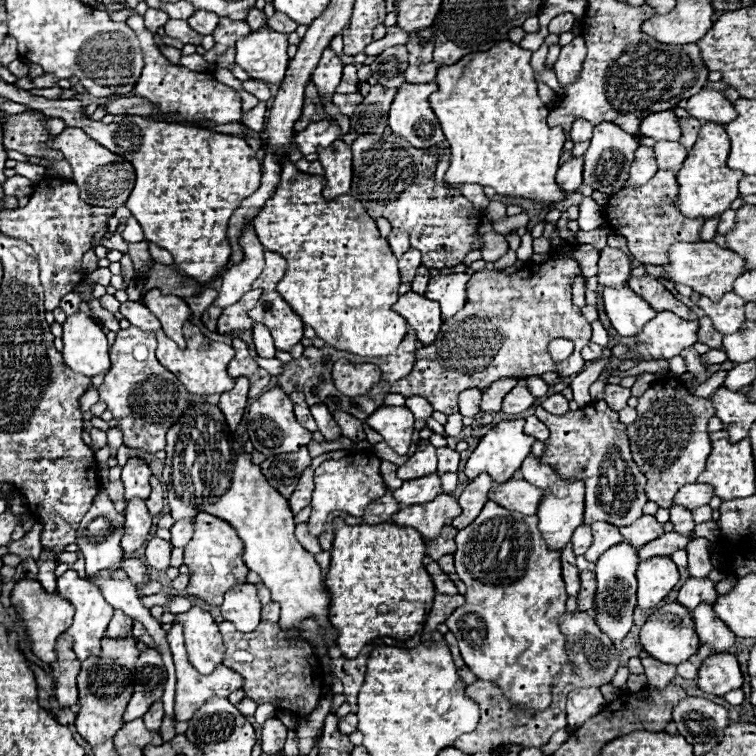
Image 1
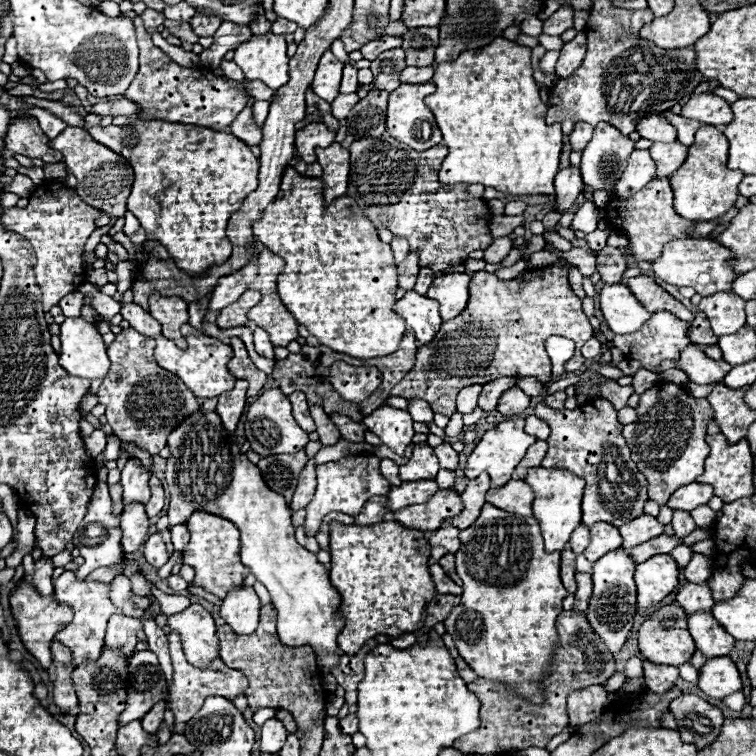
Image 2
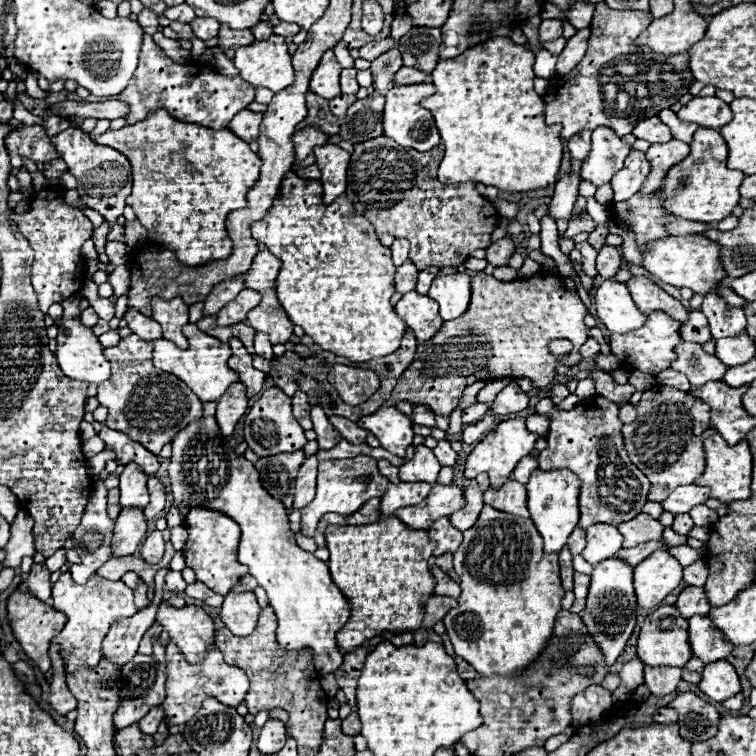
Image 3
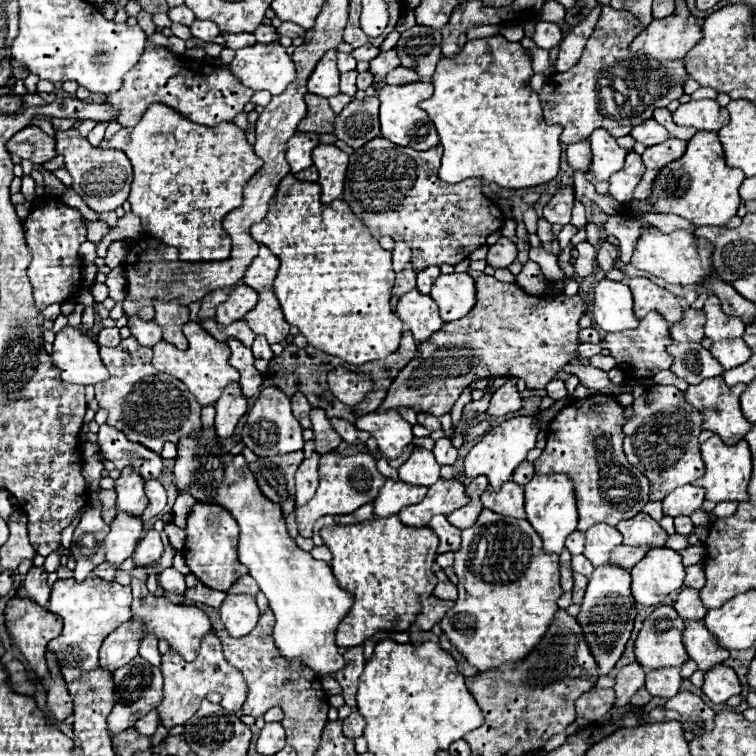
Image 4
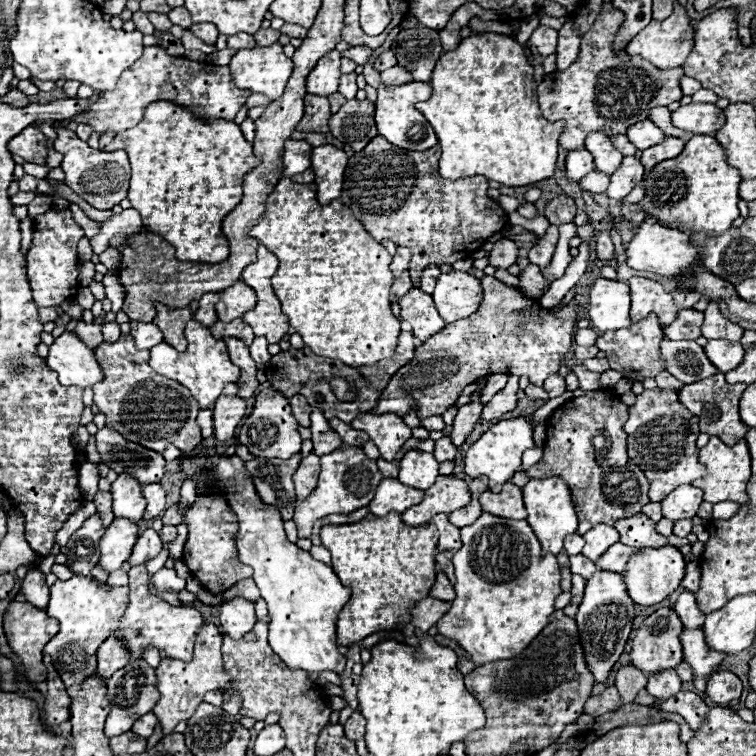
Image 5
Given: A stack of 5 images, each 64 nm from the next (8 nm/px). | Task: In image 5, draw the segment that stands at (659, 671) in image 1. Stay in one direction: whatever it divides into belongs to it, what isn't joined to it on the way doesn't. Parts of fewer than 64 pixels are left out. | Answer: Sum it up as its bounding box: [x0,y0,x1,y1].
[646,668,682,700]

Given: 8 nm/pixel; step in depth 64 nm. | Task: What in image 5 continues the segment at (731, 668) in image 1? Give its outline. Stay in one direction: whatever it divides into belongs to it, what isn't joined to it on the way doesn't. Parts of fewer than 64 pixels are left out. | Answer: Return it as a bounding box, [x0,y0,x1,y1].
[706,670,742,706]

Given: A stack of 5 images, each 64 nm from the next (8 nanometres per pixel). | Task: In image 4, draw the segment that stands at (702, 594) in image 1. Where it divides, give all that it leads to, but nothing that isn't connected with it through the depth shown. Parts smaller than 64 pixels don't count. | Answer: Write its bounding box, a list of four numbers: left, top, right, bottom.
[674,588,706,620]

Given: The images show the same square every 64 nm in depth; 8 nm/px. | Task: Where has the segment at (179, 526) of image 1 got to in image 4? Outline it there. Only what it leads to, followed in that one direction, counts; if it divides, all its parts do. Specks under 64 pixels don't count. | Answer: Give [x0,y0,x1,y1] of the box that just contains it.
[164,524,186,550]

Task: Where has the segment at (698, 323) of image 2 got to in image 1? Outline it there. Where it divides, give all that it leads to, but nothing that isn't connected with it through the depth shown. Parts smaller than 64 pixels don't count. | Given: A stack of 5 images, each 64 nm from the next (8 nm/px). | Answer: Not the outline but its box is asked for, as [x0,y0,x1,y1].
[698,318,722,348]

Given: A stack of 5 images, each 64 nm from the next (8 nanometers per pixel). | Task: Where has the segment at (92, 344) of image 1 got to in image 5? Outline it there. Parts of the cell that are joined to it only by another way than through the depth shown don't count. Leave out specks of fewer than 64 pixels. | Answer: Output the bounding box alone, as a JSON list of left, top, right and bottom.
[46,332,104,388]

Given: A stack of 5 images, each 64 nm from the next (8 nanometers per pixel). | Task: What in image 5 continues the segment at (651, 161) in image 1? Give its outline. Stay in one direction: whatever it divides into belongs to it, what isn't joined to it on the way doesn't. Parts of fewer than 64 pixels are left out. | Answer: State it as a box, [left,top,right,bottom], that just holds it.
[606,156,644,200]

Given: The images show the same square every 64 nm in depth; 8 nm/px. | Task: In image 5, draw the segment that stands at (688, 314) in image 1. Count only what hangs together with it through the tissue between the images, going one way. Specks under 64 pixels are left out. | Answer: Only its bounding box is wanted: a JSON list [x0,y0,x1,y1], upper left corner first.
[628,276,678,326]

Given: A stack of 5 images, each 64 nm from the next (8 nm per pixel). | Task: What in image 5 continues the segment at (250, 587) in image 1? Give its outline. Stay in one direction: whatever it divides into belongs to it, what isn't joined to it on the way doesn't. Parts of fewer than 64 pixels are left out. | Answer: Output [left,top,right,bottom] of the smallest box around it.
[220,598,256,640]

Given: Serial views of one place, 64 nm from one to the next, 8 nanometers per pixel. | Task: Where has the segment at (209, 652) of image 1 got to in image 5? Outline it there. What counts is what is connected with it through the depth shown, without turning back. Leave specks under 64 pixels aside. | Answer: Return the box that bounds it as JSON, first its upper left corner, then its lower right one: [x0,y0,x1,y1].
[114,564,206,662]

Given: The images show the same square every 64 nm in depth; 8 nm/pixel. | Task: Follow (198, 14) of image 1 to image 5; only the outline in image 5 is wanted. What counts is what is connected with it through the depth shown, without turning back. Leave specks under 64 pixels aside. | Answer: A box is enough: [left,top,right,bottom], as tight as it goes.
[190,22,218,44]

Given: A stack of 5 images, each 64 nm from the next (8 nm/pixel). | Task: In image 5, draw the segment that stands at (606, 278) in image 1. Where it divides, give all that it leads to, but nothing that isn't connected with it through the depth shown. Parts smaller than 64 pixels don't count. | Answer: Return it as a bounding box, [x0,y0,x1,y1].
[596,230,614,260]

